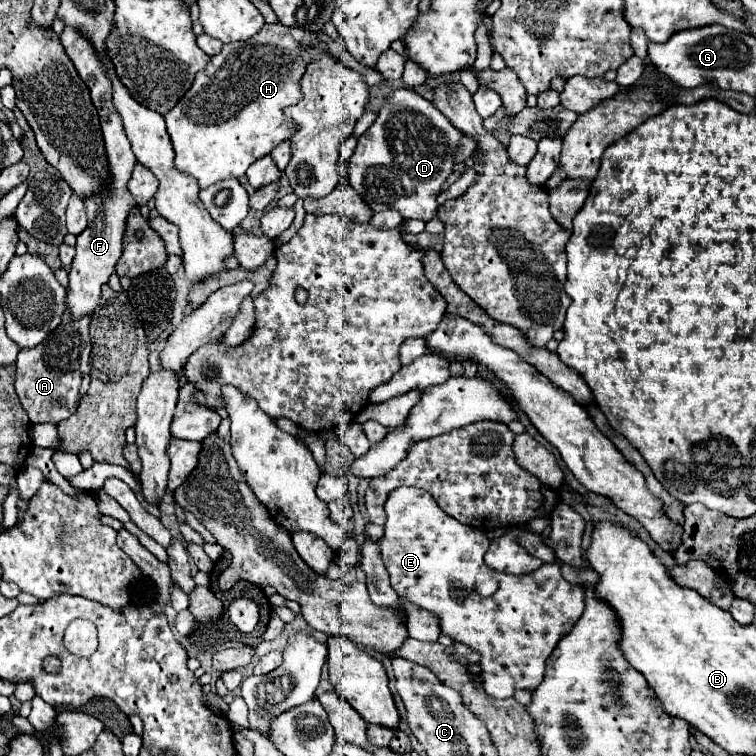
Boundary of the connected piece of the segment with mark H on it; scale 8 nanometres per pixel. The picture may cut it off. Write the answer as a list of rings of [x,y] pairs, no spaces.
[[[265,23],[251,39],[223,45],[223,51],[211,57],[207,67],[197,73],[191,89],[165,115],[167,131],[175,149],[175,169],[195,177],[201,189],[207,189],[217,181],[243,177],[251,163],[269,155],[273,147],[291,137],[295,123],[291,123],[281,109],[299,101],[297,81],[311,59],[317,59],[317,53],[305,51],[291,39],[287,27],[281,23]]]

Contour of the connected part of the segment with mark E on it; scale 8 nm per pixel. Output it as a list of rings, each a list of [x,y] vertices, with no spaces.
[[[415,487],[395,489],[385,503],[385,513],[385,533],[381,539],[377,539],[377,545],[381,551],[381,559],[391,575],[391,585],[395,587],[395,591],[399,591],[399,597],[437,615],[441,625],[445,627],[441,629],[443,635],[469,645],[475,653],[481,655],[479,667],[483,689],[487,695],[495,699],[507,699],[513,697],[517,689],[533,691],[543,679],[547,657],[551,655],[555,645],[569,633],[569,629],[573,629],[573,625],[579,621],[585,607],[585,589],[581,585],[567,583],[561,577],[561,565],[551,563],[541,565],[537,571],[527,575],[507,575],[495,571],[499,589],[491,597],[481,597],[475,589],[475,577],[479,573],[493,573],[483,561],[483,555],[491,543],[483,531],[463,525],[449,515],[443,515],[435,499],[427,491]]]

